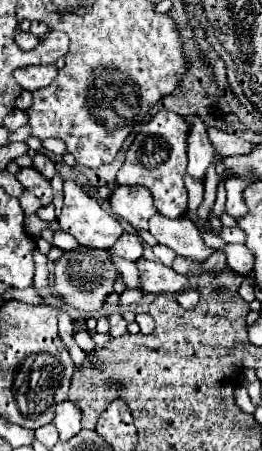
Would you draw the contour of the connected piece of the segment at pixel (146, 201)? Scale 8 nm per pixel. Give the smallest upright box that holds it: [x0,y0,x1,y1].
[109,185,157,229]

